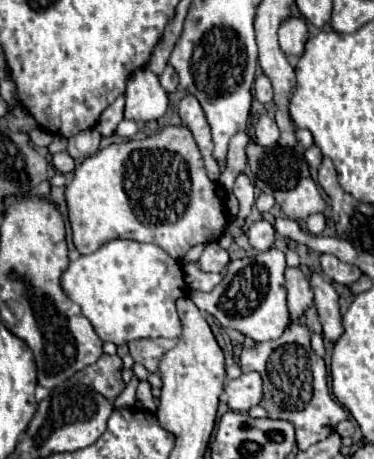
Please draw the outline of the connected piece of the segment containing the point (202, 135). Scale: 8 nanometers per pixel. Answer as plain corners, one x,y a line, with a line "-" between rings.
186,95
182,101
180,101
180,119
184,121
184,125
192,131
202,155
204,155
204,161
206,161
206,171
208,171
208,177
212,181
218,181
220,177
220,167
216,163
216,159
212,157
212,149
214,149
214,143
212,143
212,133
210,133
210,125
206,121
206,115
198,103
196,97
192,95

